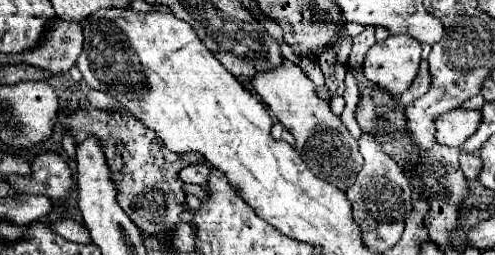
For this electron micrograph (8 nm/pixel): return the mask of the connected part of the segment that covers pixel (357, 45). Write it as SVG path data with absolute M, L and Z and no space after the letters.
M365 28L365 32L361 32L357 38L353 38L353 50L351 50L351 56L347 62L347 68L351 72L361 68L363 58L373 44L375 44L375 28Z

